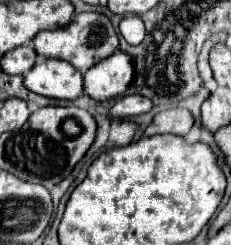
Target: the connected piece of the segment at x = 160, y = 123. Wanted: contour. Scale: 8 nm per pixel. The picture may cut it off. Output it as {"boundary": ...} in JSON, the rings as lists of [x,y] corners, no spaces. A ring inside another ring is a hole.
{"boundary":[[[172,108],[158,112],[152,120],[152,124],[146,128],[144,136],[154,136],[154,134],[178,134],[186,136],[190,128],[194,126],[194,116],[186,108]]]}

